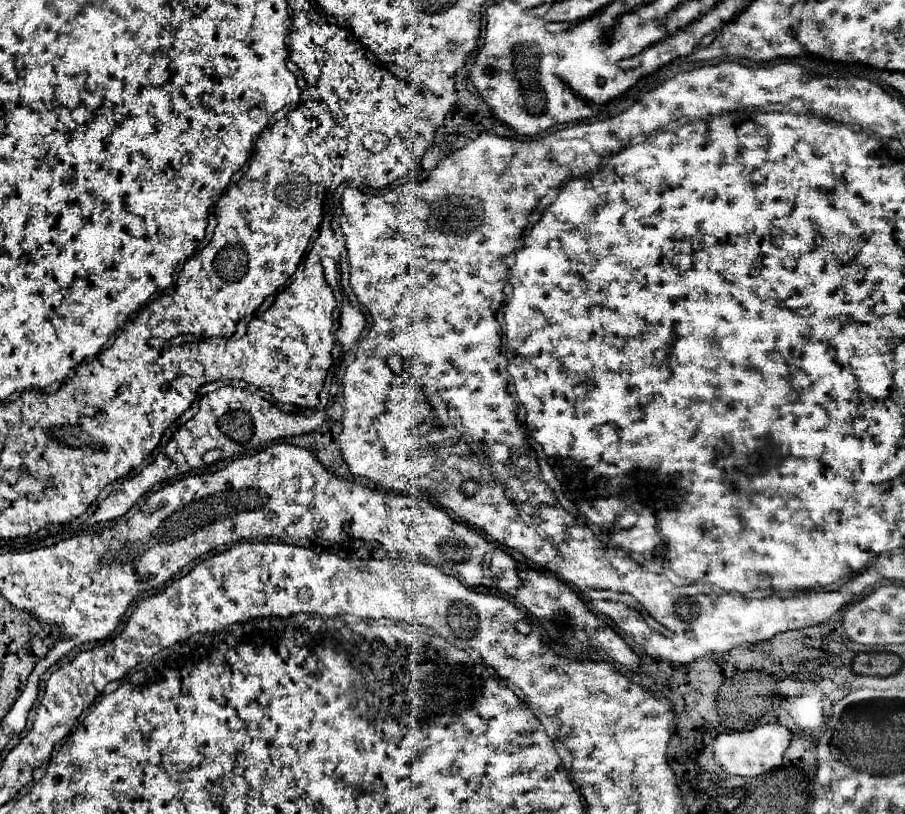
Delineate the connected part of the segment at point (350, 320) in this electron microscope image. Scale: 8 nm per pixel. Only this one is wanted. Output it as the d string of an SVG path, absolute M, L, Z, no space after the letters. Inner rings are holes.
M345 297L341 305L341 317L339 317L339 329L337 329L339 345L345 345L345 349L351 349L353 343L357 343L363 327L365 327L363 313L359 309L353 309L349 299Z

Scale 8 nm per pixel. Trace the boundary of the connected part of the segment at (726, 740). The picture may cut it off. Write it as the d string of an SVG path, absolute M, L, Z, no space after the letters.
M779 723L775 725L761 725L751 731L735 731L735 733L721 733L713 741L713 757L715 763L729 775L741 777L757 777L781 765L783 753L791 743L791 731Z

